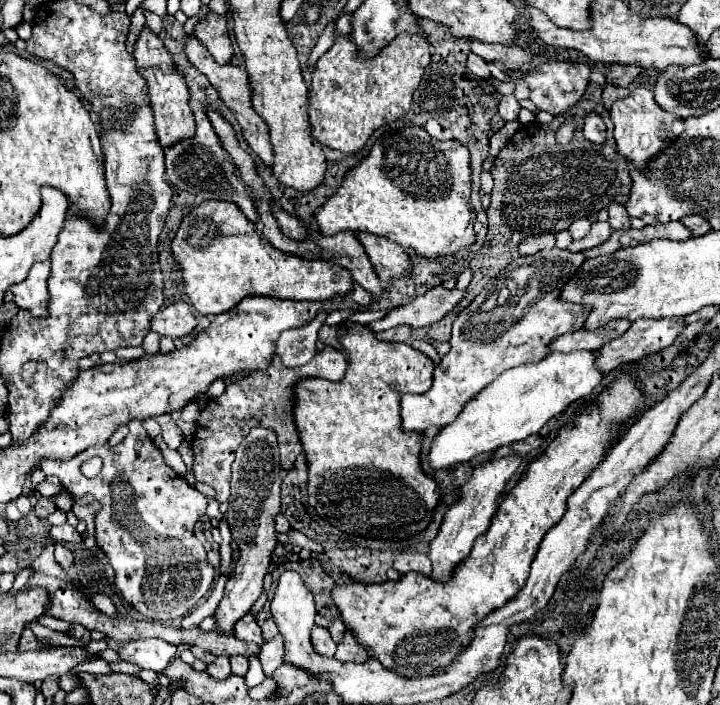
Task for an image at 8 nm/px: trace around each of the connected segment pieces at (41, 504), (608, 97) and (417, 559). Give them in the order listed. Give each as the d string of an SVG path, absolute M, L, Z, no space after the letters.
M40 497L36 501L36 507L34 507L34 513L40 517L40 519L46 519L50 513L56 511L56 505L54 505L54 497Z
M604 83L604 93L602 93L604 107L608 109L616 99L626 97L628 93L630 93L630 89L626 89L626 87L618 87L618 85L612 85L612 83Z
M402 551L402 553L398 553L394 557L394 569L400 575L404 575L408 571L418 571L418 573L424 573L424 575L430 575L432 573L430 559L422 551Z

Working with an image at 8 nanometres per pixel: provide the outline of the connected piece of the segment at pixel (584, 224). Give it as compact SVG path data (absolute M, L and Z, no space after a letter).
M580 219L580 221L572 223L566 231L572 235L572 239L580 239L580 237L584 237L588 233L588 229L590 229L590 221L588 219Z

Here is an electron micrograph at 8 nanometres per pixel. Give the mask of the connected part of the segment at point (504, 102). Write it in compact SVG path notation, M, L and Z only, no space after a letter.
M506 95L500 99L500 107L498 113L504 121L516 121L518 113L520 113L520 101L514 95Z

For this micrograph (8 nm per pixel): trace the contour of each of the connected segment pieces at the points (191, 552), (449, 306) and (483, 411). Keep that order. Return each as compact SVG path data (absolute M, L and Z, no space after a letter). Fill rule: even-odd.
M130 421L130 433L114 447L108 443L92 445L70 461L40 461L40 467L46 475L56 475L73 497L92 493L96 501L100 501L102 509L96 513L96 545L108 555L116 573L114 585L122 593L124 601L128 601L138 613L152 621L172 621L188 615L196 607L214 581L214 569L206 559L206 551L202 543L192 537L194 525L200 515L204 515L208 501L200 491L180 479L180 475L164 463L158 447L146 435L140 421ZM92 455L100 455L104 465L98 477L88 479L80 475L80 465Z
M436 285L434 289L428 289L428 293L424 293L422 297L416 297L412 303L392 309L384 319L374 321L368 327L374 333L396 327L396 325L430 327L432 323L440 321L446 313L450 313L464 295L466 295L466 291L462 291L458 287L446 289L442 285Z
M594 351L552 353L540 363L518 365L494 379L488 389L482 389L478 397L464 405L450 425L440 429L428 451L428 463L434 471L454 469L458 463L468 463L480 453L526 439L538 433L550 417L562 413L572 401L588 397L600 381L602 373L594 365Z

